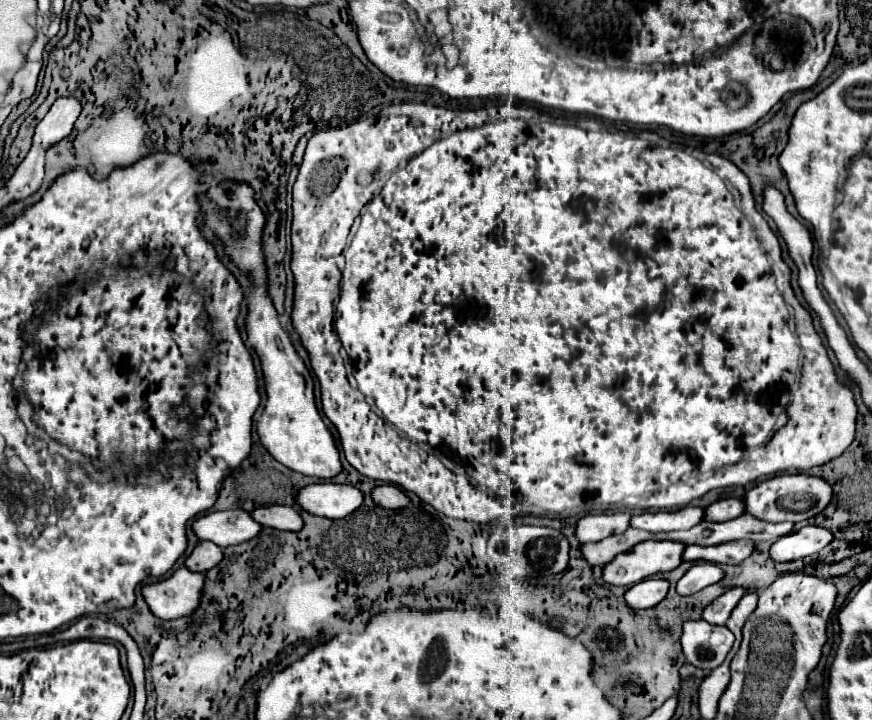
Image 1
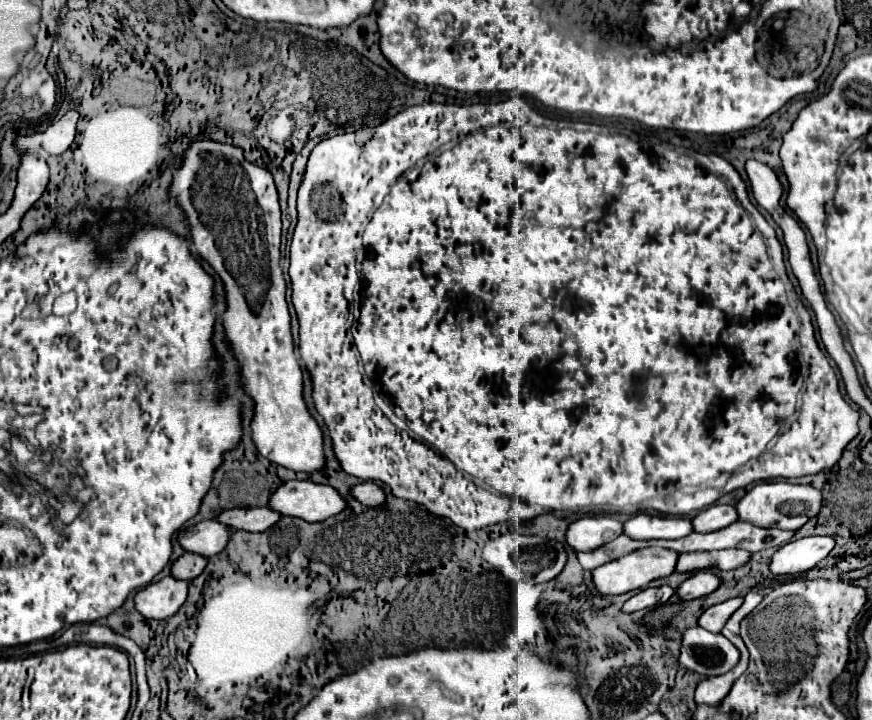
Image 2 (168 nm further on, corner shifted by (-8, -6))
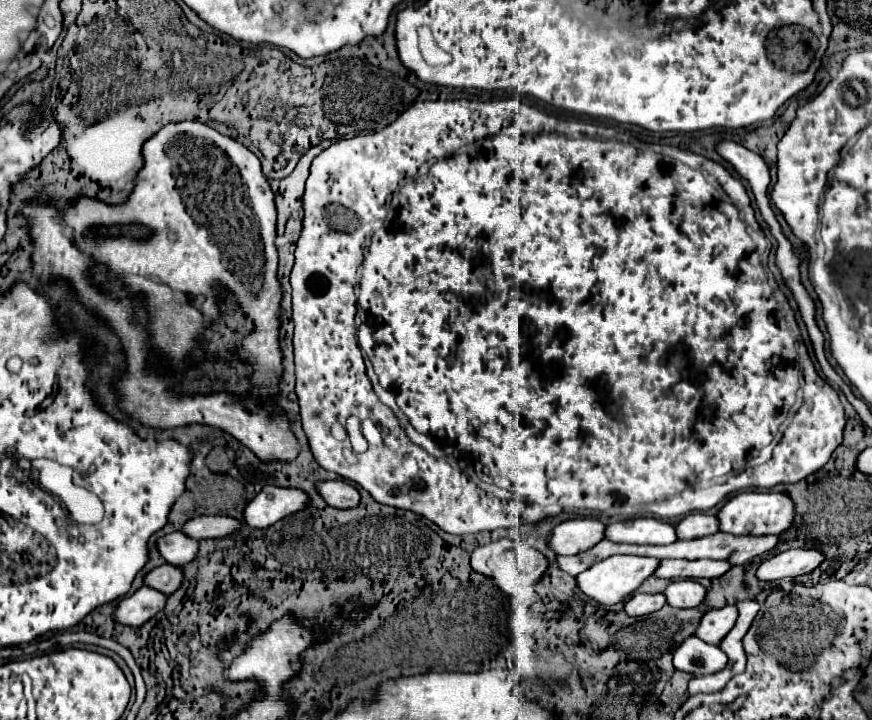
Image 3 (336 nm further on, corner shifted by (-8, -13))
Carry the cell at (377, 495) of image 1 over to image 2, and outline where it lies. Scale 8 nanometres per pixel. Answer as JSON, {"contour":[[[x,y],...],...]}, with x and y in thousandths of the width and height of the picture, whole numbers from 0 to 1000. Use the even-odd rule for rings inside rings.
{"contour":[[[415,669],[404,678],[404,689],[411,692],[417,703],[436,703],[443,697],[440,681],[429,669]]]}

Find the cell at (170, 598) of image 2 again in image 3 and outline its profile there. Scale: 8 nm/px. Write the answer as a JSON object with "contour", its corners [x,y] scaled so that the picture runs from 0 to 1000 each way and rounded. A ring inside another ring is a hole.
{"contour":[[[161,815],[156,824],[135,838],[135,846],[131,849],[131,863],[140,868],[161,871],[188,843],[188,835],[190,826],[186,826],[183,821],[177,821],[172,815]]]}

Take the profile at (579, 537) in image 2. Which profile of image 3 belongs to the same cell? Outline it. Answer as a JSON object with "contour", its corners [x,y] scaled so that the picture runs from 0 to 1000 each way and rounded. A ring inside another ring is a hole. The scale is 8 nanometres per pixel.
{"contour":[[[651,721],[638,729],[628,746],[628,760],[638,771],[661,771],[693,749],[693,729],[686,721]]]}

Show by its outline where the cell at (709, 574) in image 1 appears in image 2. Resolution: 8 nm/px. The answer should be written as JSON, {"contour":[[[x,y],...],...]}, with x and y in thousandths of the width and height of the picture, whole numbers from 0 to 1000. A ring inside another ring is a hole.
{"contour":[[[798,794],[778,814],[778,828],[782,833],[805,831],[805,828],[819,822],[826,811],[828,811],[828,806],[821,797],[817,797],[817,794]]]}

